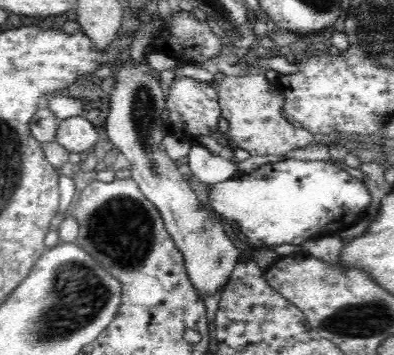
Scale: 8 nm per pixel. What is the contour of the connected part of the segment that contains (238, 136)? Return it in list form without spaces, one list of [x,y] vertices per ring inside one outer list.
[[[254,67],[251,74],[247,76],[228,76],[225,75],[218,80],[217,93],[219,103],[222,108],[222,117],[228,122],[230,136],[235,141],[235,148],[247,150],[250,156],[271,156],[285,155],[290,150],[299,149],[314,144],[314,136],[304,127],[295,128],[283,117],[285,98],[280,87],[277,92],[271,92],[271,83],[266,78],[263,71]]]

